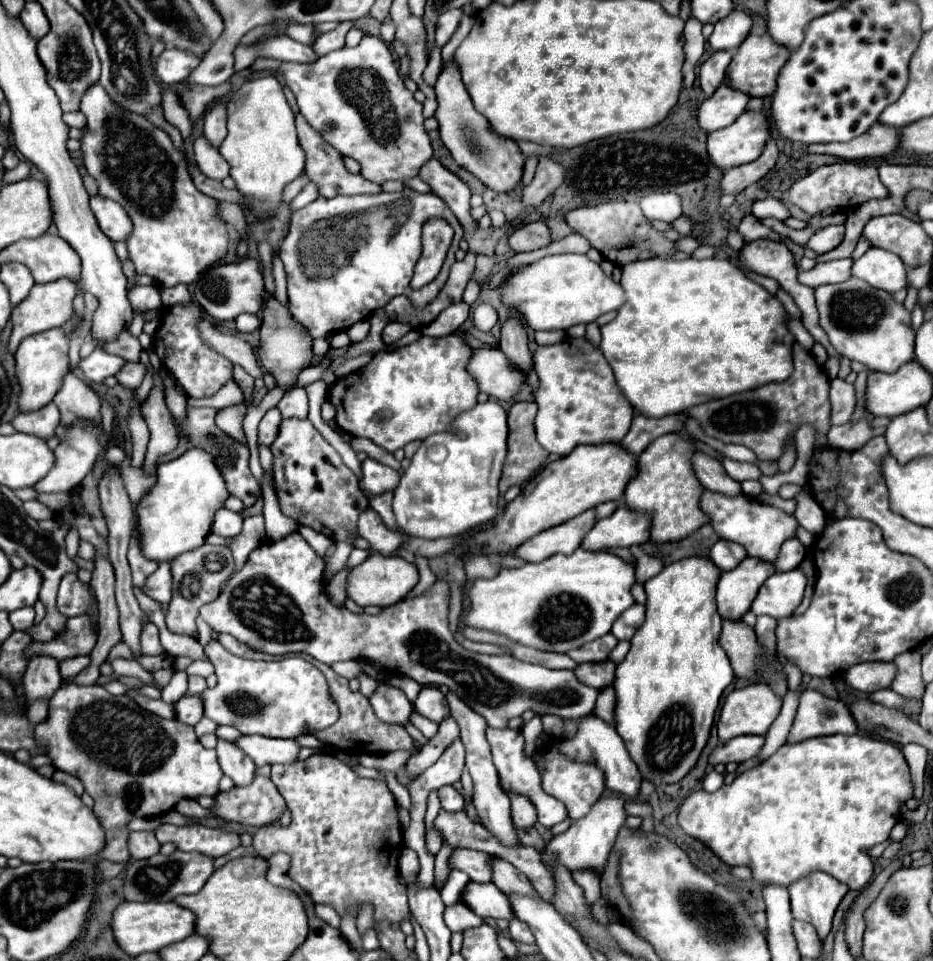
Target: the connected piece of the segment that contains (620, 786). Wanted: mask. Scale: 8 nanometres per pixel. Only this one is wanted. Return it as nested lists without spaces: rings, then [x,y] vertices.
[[[591,714],[591,716],[579,718],[577,734],[573,738],[561,742],[559,752],[563,756],[567,756],[569,760],[595,764],[605,774],[605,786],[609,790],[615,790],[615,792],[621,792],[621,794],[627,794],[627,796],[637,796],[639,794],[641,774],[639,774],[635,762],[631,760],[631,756],[629,756],[629,752],[627,752],[627,748],[623,744],[623,738],[617,734],[613,724],[601,720],[599,716]]]

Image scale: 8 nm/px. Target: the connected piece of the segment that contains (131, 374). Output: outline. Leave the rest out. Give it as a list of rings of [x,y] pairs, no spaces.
[[[127,362],[127,364],[115,374],[115,378],[117,378],[117,382],[119,382],[123,388],[127,388],[127,390],[137,390],[137,388],[141,386],[141,380],[143,380],[145,372],[147,372],[147,366],[145,366],[145,364],[141,364],[141,362]]]

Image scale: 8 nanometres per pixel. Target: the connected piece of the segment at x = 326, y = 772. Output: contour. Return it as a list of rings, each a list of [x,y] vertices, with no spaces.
[[[317,754],[295,764],[271,766],[271,780],[281,792],[291,812],[291,826],[263,826],[253,836],[253,850],[261,858],[269,858],[273,852],[287,852],[291,858],[289,876],[313,898],[317,904],[331,904],[341,916],[351,904],[363,906],[371,902],[375,906],[375,920],[389,920],[399,924],[401,918],[409,918],[407,888],[397,882],[397,858],[403,850],[403,830],[397,820],[395,796],[385,782],[359,778],[347,764],[331,754]]]

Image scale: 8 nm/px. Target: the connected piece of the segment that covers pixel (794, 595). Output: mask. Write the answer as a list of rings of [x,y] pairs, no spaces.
[[[801,568],[789,572],[775,572],[767,582],[759,588],[757,598],[751,604],[751,612],[755,616],[767,614],[775,620],[787,618],[801,604],[805,592],[807,576]]]

